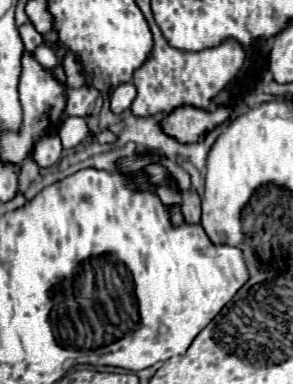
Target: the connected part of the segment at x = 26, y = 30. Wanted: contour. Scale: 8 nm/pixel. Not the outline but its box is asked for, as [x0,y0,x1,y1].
[19,23,44,53]

